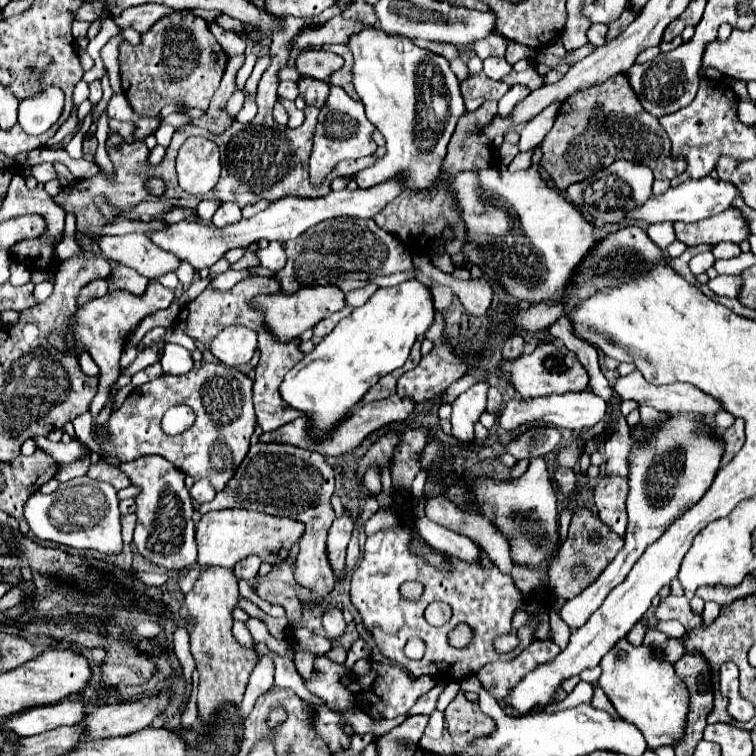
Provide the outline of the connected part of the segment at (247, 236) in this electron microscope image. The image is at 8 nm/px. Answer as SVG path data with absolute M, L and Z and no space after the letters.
M392 178L386 180L378 186L372 186L368 190L354 190L350 192L340 190L340 192L330 192L328 196L322 198L296 198L296 196L286 196L280 198L276 202L270 204L270 208L266 208L264 212L256 214L254 218L248 220L240 220L238 224L232 226L224 226L224 228L216 228L216 226L202 226L198 222L178 222L172 224L160 232L150 232L148 238L158 244L160 248L172 252L174 256L178 256L180 260L186 260L194 266L194 270L202 270L206 266L212 266L216 260L220 260L224 256L226 250L230 248L246 248L262 238L266 240L280 240L280 242L288 242L288 240L296 240L302 232L306 232L308 228L330 220L330 218L338 218L338 216L354 216L354 218L374 218L388 202L392 202L396 196L400 196L404 192L406 184L402 178Z

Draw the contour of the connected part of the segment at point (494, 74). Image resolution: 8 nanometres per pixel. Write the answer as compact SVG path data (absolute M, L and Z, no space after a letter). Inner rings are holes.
M486 58L484 60L484 74L490 80L502 80L512 72L512 64L508 64L504 58Z

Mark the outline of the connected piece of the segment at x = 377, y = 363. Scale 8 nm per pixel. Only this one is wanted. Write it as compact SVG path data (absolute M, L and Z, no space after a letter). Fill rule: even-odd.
M418 278L406 280L392 288L378 288L364 306L340 320L336 328L318 346L306 354L284 378L280 386L288 406L306 412L312 418L312 434L324 436L326 428L348 416L360 402L364 392L378 382L380 376L400 368L418 336L434 322L432 290Z

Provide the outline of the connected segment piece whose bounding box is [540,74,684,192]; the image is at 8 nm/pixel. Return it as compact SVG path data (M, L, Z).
M624 74L570 96L570 100L560 106L554 128L546 134L540 148L544 152L540 166L550 174L556 188L562 192L574 180L592 176L592 172L608 168L616 160L644 164L660 180L672 180L684 172L684 160L668 160L668 136L664 136L658 118L644 112Z

